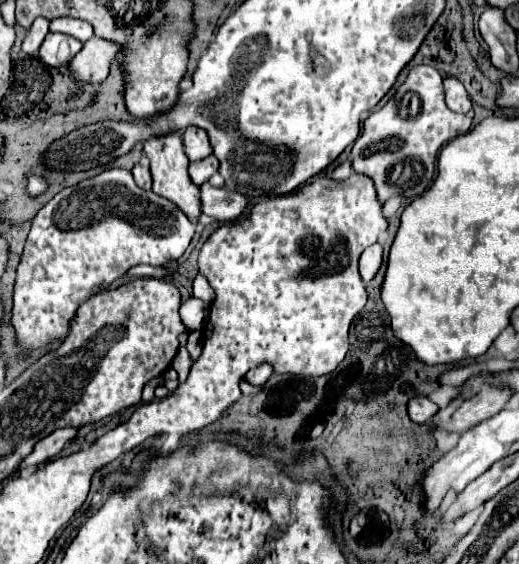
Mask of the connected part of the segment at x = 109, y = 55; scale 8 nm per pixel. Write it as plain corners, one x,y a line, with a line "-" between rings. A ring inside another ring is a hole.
93,36
71,60
69,76
73,76
77,82
89,82
93,86
101,84
107,78
109,64
119,54
119,50
121,48
117,44

